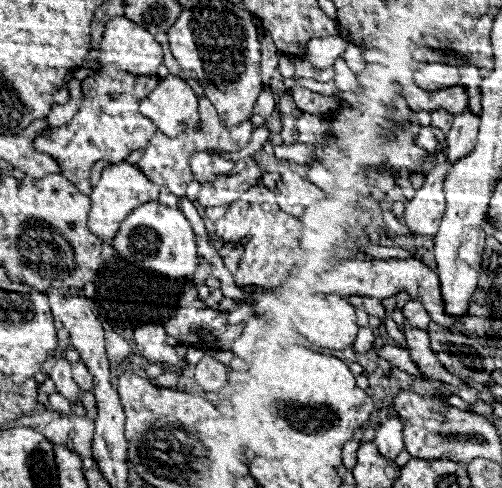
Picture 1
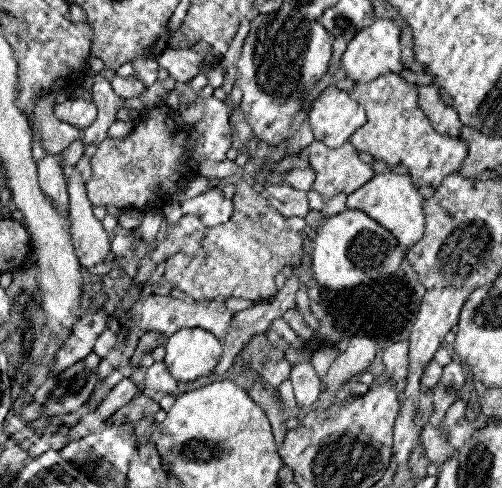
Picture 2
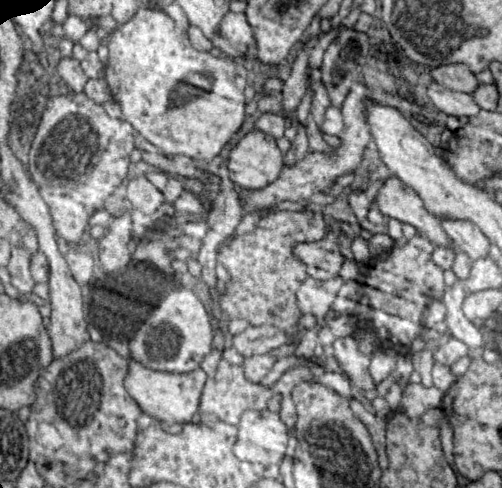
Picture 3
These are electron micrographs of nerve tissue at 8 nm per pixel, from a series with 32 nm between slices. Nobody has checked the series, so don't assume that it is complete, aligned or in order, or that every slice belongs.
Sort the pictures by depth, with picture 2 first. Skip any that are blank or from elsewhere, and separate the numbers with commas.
2, 3, 1

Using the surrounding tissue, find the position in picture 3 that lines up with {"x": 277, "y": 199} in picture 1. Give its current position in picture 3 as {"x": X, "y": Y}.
{"x": 298, "y": 302}

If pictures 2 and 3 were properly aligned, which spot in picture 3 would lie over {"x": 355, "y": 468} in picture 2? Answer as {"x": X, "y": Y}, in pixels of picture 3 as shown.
{"x": 57, "y": 150}

